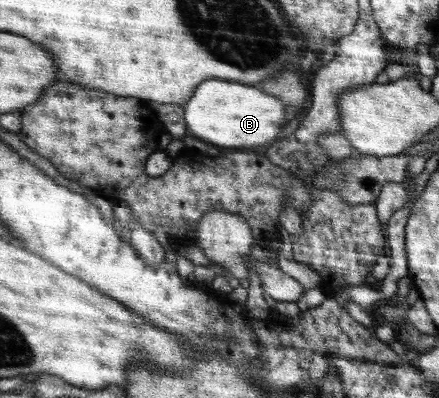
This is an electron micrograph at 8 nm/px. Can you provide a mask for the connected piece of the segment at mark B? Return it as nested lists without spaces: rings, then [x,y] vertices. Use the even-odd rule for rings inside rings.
[[[217,78],[197,87],[197,94],[185,104],[184,120],[193,137],[213,145],[239,149],[241,146],[263,146],[277,140],[277,134],[283,128],[283,102],[259,88]]]

